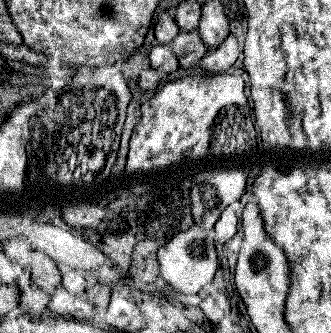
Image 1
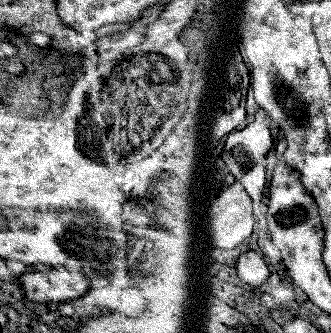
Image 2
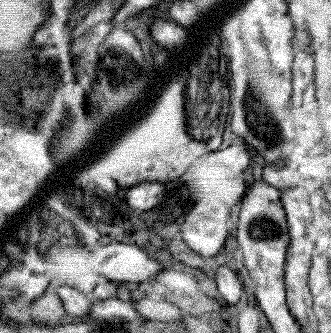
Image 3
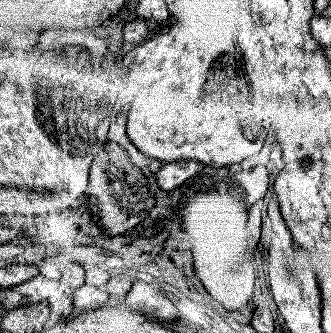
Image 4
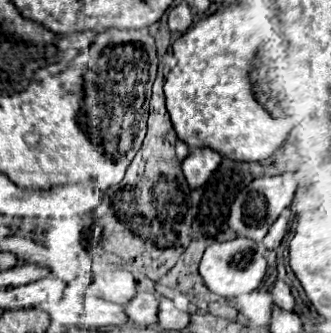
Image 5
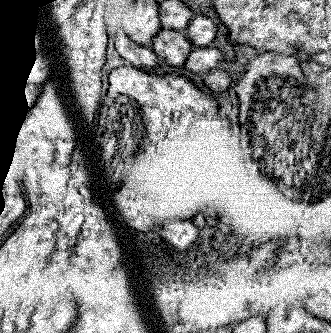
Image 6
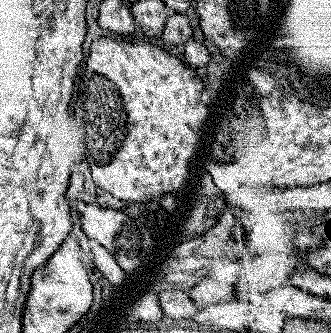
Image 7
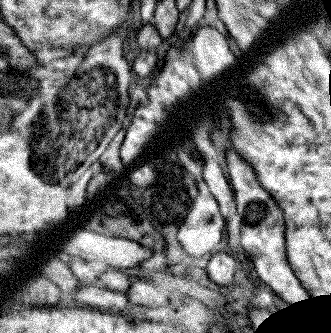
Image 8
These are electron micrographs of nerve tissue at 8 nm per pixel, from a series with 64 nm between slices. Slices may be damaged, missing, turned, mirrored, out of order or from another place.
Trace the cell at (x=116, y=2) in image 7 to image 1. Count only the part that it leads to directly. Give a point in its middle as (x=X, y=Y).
(x=220, y=60)

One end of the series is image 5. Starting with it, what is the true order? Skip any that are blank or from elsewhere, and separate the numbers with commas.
5, 7, 4, 1, 6, 8, 2, 3

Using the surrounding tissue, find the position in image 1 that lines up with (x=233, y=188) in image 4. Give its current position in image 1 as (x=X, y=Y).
(x=202, y=195)

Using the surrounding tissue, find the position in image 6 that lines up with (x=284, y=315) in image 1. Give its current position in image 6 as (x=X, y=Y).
(x=76, y=320)

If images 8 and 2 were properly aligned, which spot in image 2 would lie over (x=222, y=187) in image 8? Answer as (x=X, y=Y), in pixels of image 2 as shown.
(x=257, y=191)

